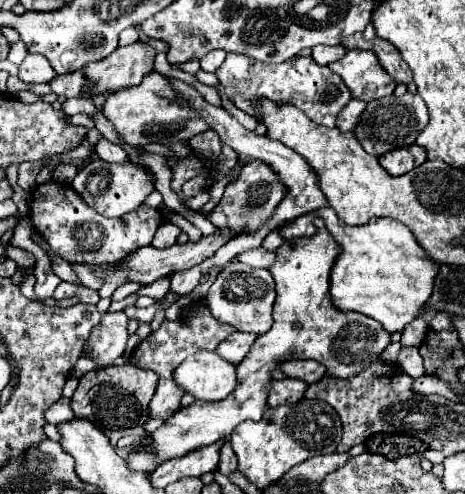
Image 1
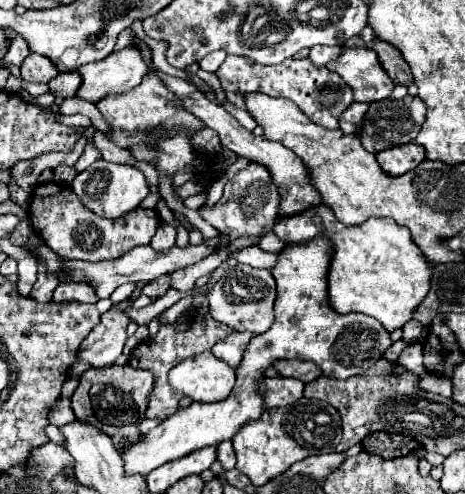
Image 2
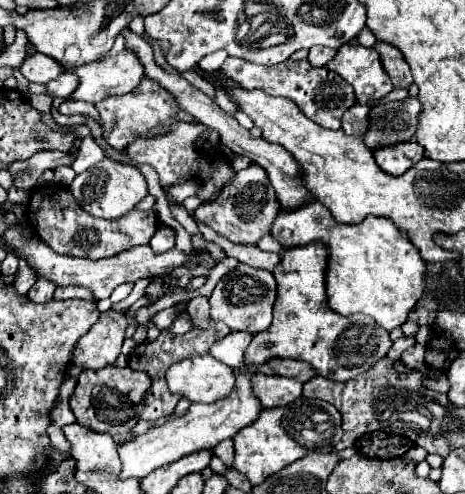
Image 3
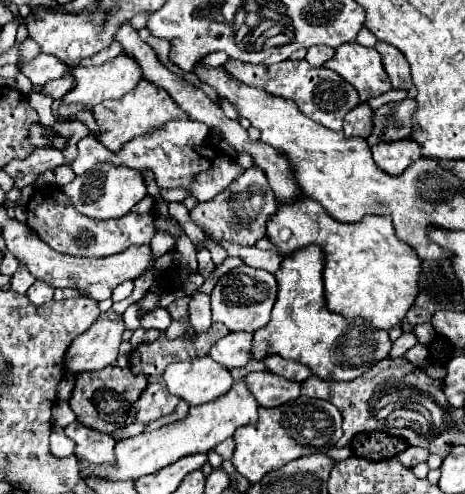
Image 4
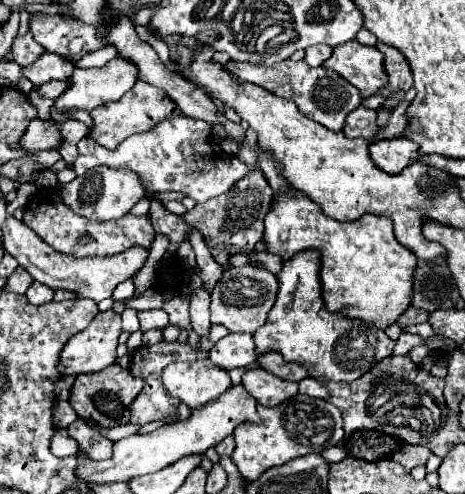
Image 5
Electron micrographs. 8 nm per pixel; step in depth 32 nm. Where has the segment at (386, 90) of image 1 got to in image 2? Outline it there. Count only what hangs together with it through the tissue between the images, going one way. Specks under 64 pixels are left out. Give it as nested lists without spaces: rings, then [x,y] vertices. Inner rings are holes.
[[[344,46],[344,52],[326,66],[340,74],[342,80],[354,90],[356,102],[384,100],[394,90],[390,76],[384,72],[376,52],[370,48]]]

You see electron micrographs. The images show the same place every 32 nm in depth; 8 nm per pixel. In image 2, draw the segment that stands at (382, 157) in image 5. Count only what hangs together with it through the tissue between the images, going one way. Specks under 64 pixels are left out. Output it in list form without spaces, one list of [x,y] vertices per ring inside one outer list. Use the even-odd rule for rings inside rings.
[[[412,142],[412,144],[388,148],[388,152],[378,152],[376,160],[384,172],[388,172],[390,176],[400,176],[400,174],[416,168],[424,160],[424,148],[420,148],[420,144],[416,144],[416,142]]]

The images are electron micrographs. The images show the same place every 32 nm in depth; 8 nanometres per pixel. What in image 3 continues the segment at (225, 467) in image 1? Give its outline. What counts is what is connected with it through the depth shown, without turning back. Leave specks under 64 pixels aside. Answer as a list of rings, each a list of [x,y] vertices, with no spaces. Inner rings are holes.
[[[228,438],[224,442],[220,442],[216,448],[214,448],[214,454],[220,456],[224,460],[224,464],[232,466],[232,458],[234,458],[234,442]]]

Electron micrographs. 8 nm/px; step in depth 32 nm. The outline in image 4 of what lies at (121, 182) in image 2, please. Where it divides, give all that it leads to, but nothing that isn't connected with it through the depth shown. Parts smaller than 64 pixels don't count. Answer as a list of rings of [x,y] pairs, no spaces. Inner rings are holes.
[[[98,164],[96,168],[88,170],[84,176],[76,176],[70,184],[62,186],[62,192],[68,196],[70,204],[84,216],[96,220],[110,220],[120,218],[132,210],[136,202],[146,196],[146,184],[140,178],[140,172],[132,168],[120,168],[112,164]]]

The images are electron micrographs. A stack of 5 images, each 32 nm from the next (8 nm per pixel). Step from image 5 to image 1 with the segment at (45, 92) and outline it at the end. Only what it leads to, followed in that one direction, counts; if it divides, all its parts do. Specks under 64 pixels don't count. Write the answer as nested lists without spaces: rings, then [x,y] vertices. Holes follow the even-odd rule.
[[[70,72],[68,76],[56,76],[50,82],[50,88],[56,96],[60,98],[74,98],[74,96],[82,96],[82,92],[86,86],[86,78],[82,72]]]

